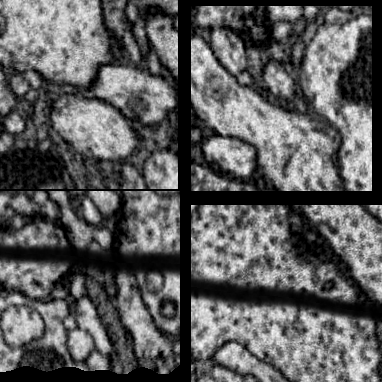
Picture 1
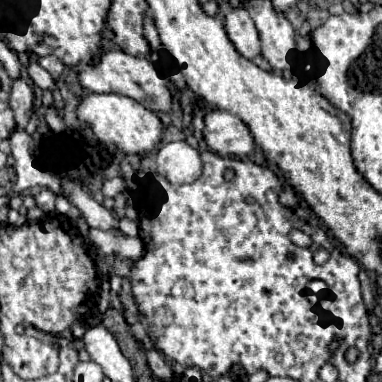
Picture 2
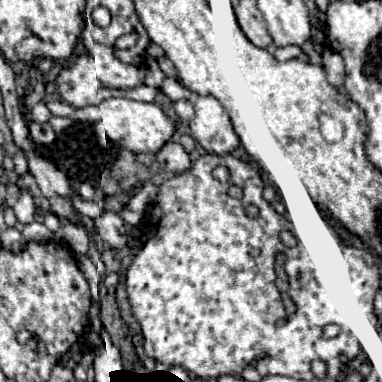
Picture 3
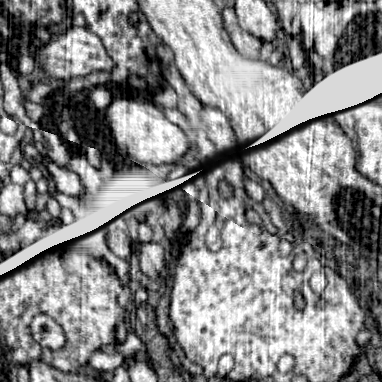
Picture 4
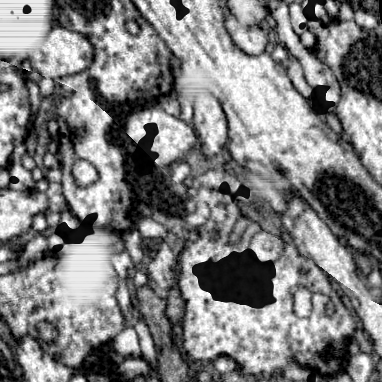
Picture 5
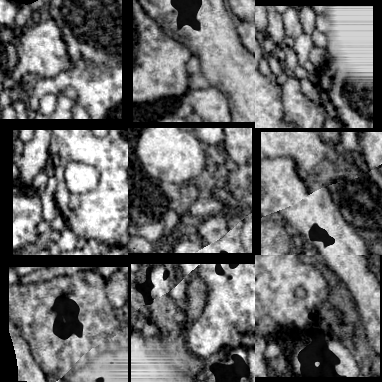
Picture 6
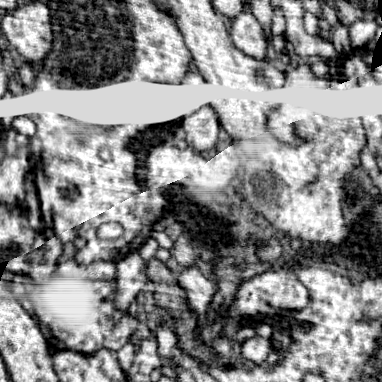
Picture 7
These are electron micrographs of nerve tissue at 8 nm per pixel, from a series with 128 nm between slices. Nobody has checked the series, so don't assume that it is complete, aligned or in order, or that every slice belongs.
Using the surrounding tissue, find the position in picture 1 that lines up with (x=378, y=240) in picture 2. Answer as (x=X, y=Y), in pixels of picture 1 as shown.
(x=376, y=274)

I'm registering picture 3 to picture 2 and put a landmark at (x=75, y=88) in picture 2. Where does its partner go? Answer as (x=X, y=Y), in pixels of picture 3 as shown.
(x=66, y=100)

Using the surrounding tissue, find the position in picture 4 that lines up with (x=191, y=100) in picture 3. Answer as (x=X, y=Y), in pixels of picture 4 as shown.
(x=194, y=110)

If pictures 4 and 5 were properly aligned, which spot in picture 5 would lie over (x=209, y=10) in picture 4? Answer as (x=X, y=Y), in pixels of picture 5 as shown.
(x=209, y=12)

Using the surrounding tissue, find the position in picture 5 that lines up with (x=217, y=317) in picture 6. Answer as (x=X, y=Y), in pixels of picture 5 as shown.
(x=217, y=319)

